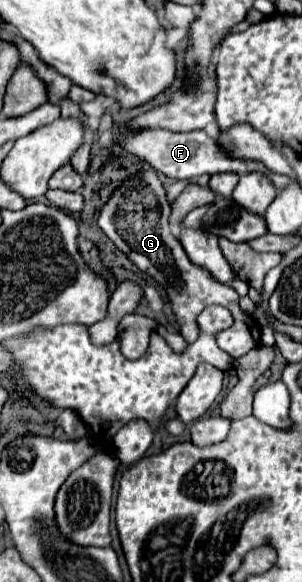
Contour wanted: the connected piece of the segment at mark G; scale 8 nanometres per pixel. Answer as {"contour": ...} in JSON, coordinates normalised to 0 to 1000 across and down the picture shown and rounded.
{"contour":[[[480,289],[467,302],[434,306],[407,320],[394,320],[368,337],[368,344],[334,357],[328,392],[474,471],[493,471],[540,498],[553,498],[553,512],[566,519],[579,553],[593,560],[599,577],[619,588],[639,588],[652,581],[652,543],[685,526],[725,522],[758,529],[758,536],[778,546],[778,557],[752,570],[732,570],[732,601],[745,601],[765,615],[798,615],[818,605],[831,605],[844,595],[858,595],[858,577],[864,577],[858,553],[791,529],[791,509],[765,491],[699,481],[699,474],[685,474],[672,460],[646,460],[646,454],[619,447],[606,423],[593,419],[593,412],[579,412],[560,392],[560,378],[553,378],[566,364],[560,357],[566,354],[546,340],[546,326],[533,320],[526,299],[500,289]]]}

